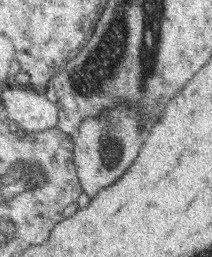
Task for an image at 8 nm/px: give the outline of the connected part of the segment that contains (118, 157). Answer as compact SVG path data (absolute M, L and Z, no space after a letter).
M115 108L113 112L105 109L98 117L87 117L80 122L80 127L73 137L73 160L78 172L78 179L82 190L93 198L106 186L113 184L137 158L141 150L141 138L143 138L143 128L141 128L141 116L139 112L131 112L129 108Z

